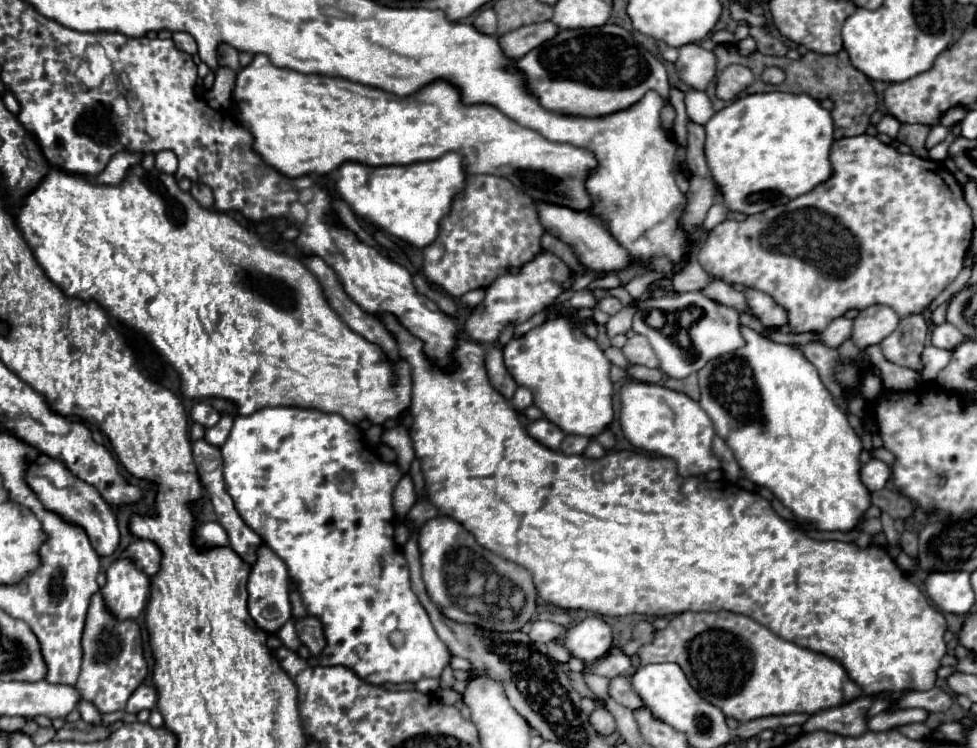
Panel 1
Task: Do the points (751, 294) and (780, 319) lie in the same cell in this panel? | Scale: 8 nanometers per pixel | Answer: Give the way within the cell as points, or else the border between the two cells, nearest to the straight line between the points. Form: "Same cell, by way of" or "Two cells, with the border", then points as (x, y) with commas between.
Same cell, by way of (767, 308)

